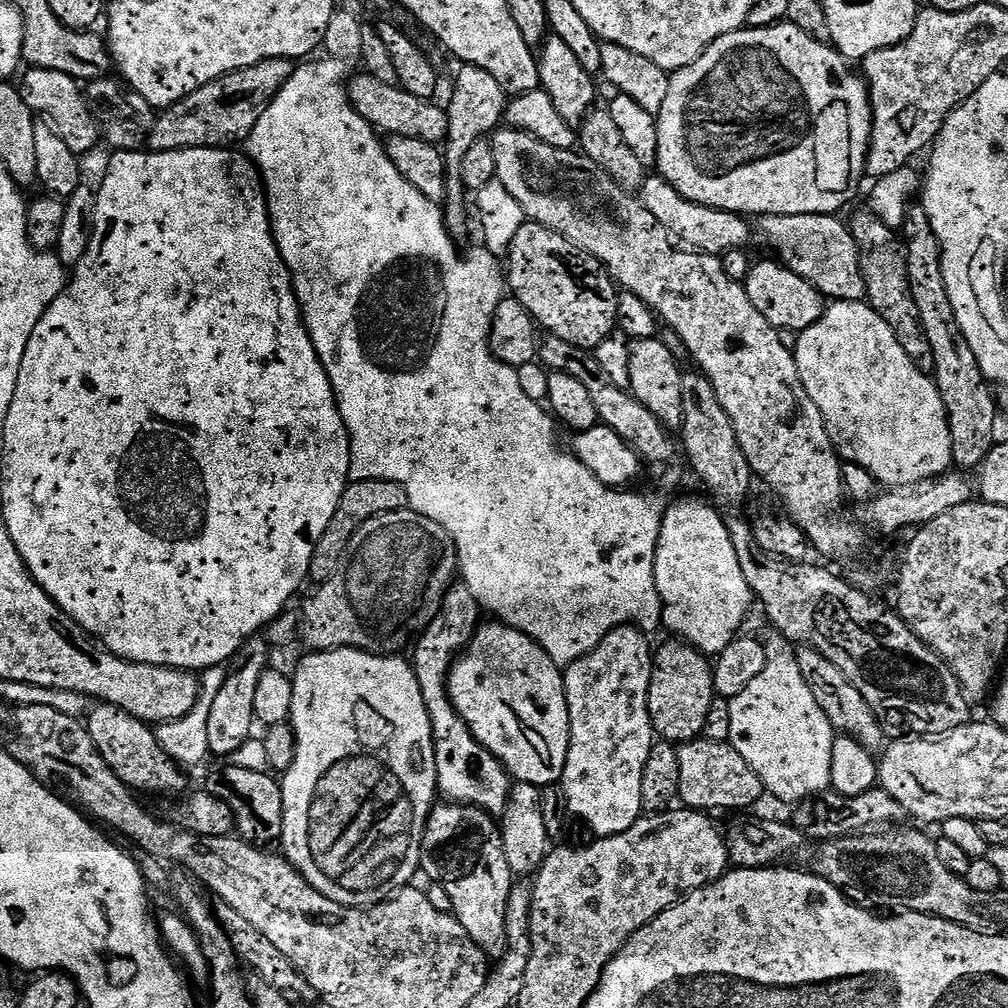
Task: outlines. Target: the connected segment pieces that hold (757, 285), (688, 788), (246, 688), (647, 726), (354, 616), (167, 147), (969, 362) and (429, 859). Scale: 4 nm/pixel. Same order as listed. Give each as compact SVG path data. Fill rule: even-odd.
M772 258L758 262L756 260L751 265L743 286L754 310L758 310L758 314L762 314L762 318L766 318L766 322L770 322L770 326L774 326L777 330L797 334L804 332L810 326L814 326L818 318L822 318L826 307L824 295L814 286L810 286L806 278L798 278L798 274L794 274Z
M707 738L699 740L687 740L685 744L676 748L678 754L678 782L680 783L679 803L685 808L693 810L712 810L708 808L721 808L722 811L728 812L731 808L744 808L740 810L752 810L760 799L765 799L764 783L762 778L758 778L758 774L754 774L754 770L750 766L750 762L746 762L746 758L742 758L742 754L738 754L738 750L734 750L732 743L723 744L722 742L714 742Z
M257 634L241 646L234 657L236 670L229 671L222 690L215 695L214 706L210 711L210 723L207 725L209 750L213 757L232 756L252 736L252 724L257 723L254 710L254 694L258 691L258 678L268 671L270 645L263 635Z
M635 626L615 628L606 634L606 638L602 638L602 642L598 642L598 646L594 646L594 650L590 650L590 654L563 669L572 741L568 743L562 785L569 802L569 813L585 820L596 831L597 837L617 836L630 830L630 826L634 826L644 812L642 774L654 743L648 709L654 648L648 645L648 640L649 637Z
M405 510L402 512L387 512L381 516L375 516L365 522L359 530L352 536L352 541L348 543L346 559L340 569L332 577L323 581L316 592L316 597L305 606L302 611L302 640L309 645L309 649L317 652L332 652L335 648L357 648L363 652L375 652L377 656L387 656L389 654L400 654L405 650L404 647L411 645L428 627L430 622L440 613L440 608L444 605L444 598L451 590L454 581L458 576L458 553L456 543L453 542L452 536L446 534L438 522L426 518L422 514Z
M270 58L241 72L231 72L163 109L157 115L147 147L153 152L173 152L183 148L226 148L243 145L250 138L266 106L296 73L297 65L286 58Z
M916 202L909 207L902 229L902 243L906 258L906 274L910 274L910 294L914 294L914 306L918 306L918 318L922 318L922 330L926 334L926 342L930 342L930 350L934 354L936 388L940 392L944 409L948 415L950 438L952 439L952 463L960 470L976 470L986 458L986 454L990 454L990 450L998 442L996 396L992 393L993 385L984 377L978 366L978 358L974 358L974 350L970 350L970 342L966 342L966 334L962 334L962 330L958 326L958 314L954 314L954 306L950 303L950 294L946 290L946 278L942 274L942 250L923 203Z
M437 803L433 807L431 814L428 815L428 825L424 827L424 847L420 850L420 862L426 873L430 874L430 878L435 883L445 887L446 893L450 894L450 900L453 902L451 913L455 916L457 922L466 930L468 936L474 938L474 942L481 948L485 956L499 958L506 950L506 906L510 902L510 890L514 883L514 877L510 870L510 862L506 862L506 850L502 846L499 823L497 823L489 812L483 812L482 809L474 807L473 804Z

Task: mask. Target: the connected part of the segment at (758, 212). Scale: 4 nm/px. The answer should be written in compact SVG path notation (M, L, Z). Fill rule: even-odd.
M775 24L769 28L749 28L739 32L731 32L718 38L690 66L679 68L668 77L670 91L666 94L666 102L662 104L660 115L656 117L658 126L658 158L655 171L682 198L695 204L701 204L714 210L734 212L745 218L762 216L781 216L782 214L822 214L831 216L839 213L852 200L856 192L856 183L862 176L862 164L852 157L852 147L856 144L856 128L871 129L872 99L868 97L867 83L859 71L856 72L848 59L836 51L831 43L815 40L806 30L798 30L798 26Z

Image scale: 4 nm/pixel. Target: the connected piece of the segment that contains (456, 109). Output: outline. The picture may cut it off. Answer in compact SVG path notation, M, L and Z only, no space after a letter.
M463 65L459 69L461 72L456 76L456 85L452 88L452 97L446 103L446 111L448 114L448 138L442 145L444 154L444 164L448 168L448 181L446 182L446 194L442 201L442 211L444 213L444 225L446 230L451 234L453 240L460 242L468 232L468 199L470 193L464 187L464 179L460 177L462 174L462 164L466 162L466 154L470 154L470 146L474 146L478 141L491 137L493 133L501 127L502 121L506 116L506 109L510 99L507 92L502 86L498 86L498 82L492 75L486 74L486 70L482 70L478 66Z

